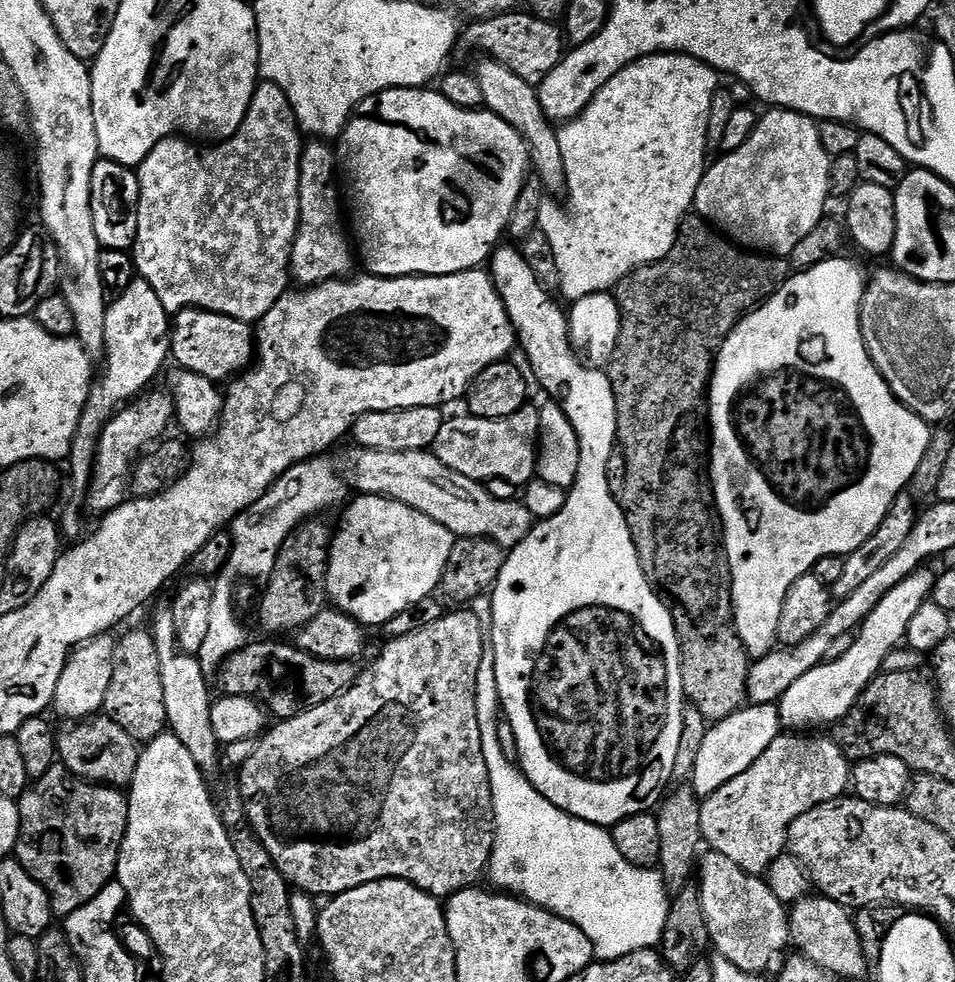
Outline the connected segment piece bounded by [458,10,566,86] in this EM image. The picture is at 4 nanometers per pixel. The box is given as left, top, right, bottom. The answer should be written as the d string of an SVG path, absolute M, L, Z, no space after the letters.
M524 10L507 12L501 16L494 17L492 20L477 20L467 26L469 28L465 32L463 29L462 35L458 40L461 49L464 47L468 52L484 52L480 54L487 54L491 59L502 62L502 66L514 70L514 74L526 78L526 82L537 86L548 77L550 70L554 70L554 66L558 66L558 62L564 59L566 55L566 37L563 31L557 25L550 22L542 22Z

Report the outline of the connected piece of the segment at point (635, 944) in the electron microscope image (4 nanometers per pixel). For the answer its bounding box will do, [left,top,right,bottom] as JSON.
[474,646,670,961]

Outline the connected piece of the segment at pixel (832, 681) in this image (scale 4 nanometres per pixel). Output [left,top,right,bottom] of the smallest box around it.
[778,566,937,730]

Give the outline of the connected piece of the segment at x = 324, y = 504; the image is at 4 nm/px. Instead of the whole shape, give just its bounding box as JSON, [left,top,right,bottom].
[198,458,346,674]

